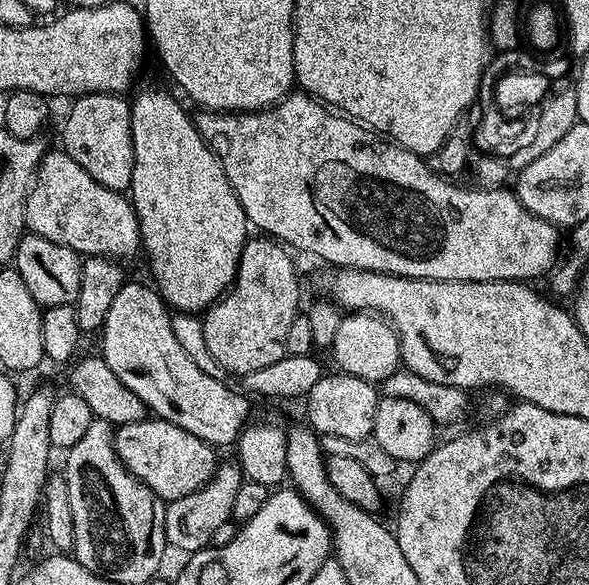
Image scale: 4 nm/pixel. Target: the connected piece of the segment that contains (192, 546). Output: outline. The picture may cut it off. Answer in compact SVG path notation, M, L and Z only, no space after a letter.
M222 461L217 472L207 485L201 486L191 496L183 496L179 500L168 503L165 507L165 540L170 547L185 550L186 555L194 554L210 545L211 534L219 524L232 519L235 508L235 492L239 492L239 484L243 481L240 466L236 461Z

